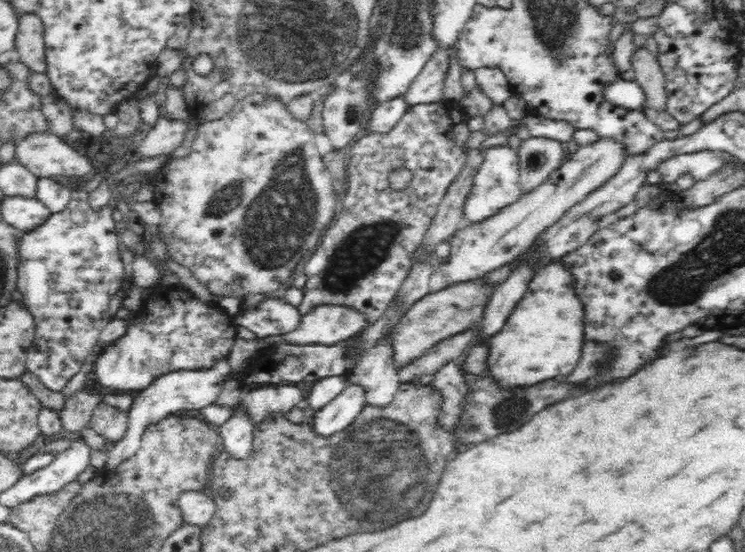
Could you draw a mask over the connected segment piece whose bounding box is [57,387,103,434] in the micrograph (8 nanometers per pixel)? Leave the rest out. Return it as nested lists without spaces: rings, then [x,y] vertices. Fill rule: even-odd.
[[[83,388],[72,394],[68,399],[64,399],[64,406],[57,412],[60,423],[64,430],[80,434],[81,430],[89,427],[94,410],[102,402],[103,394]]]

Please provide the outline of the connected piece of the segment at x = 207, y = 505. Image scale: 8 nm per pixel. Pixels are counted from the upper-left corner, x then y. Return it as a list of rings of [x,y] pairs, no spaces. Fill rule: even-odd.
[[[185,490],[179,498],[183,522],[206,525],[216,512],[216,502],[207,490]]]

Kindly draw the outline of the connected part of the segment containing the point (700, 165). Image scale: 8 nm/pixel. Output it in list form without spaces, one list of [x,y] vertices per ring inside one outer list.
[[[701,150],[672,156],[672,158],[664,160],[656,170],[662,174],[663,183],[675,183],[675,180],[684,174],[690,174],[695,182],[698,182],[714,176],[714,172],[715,174],[722,172],[724,161],[712,150]]]

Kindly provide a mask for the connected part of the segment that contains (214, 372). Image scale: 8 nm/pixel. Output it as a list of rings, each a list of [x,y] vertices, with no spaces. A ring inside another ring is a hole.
[[[227,359],[217,362],[208,369],[178,369],[168,371],[166,374],[158,375],[144,390],[133,398],[131,409],[127,412],[129,415],[129,428],[125,438],[116,441],[116,446],[108,450],[108,460],[105,461],[102,472],[114,474],[118,466],[128,458],[136,454],[140,448],[142,434],[146,426],[160,422],[166,416],[172,416],[181,410],[200,410],[204,406],[218,400],[222,386],[228,380],[231,374],[231,366]]]

